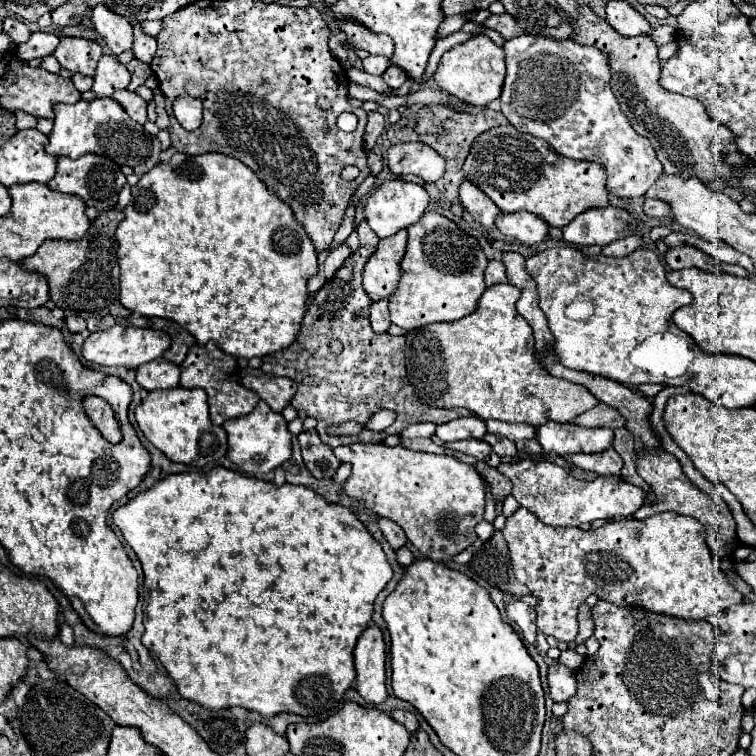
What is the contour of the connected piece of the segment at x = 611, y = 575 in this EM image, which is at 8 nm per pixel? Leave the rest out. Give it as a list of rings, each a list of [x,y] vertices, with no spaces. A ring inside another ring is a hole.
[[[520,508],[516,514],[506,518],[502,534],[508,544],[514,576],[528,586],[532,596],[540,600],[538,606],[534,608],[538,630],[542,630],[546,636],[554,636],[556,640],[574,642],[579,632],[579,622],[576,621],[578,608],[590,594],[596,594],[600,600],[618,606],[634,604],[650,612],[682,620],[702,620],[718,610],[726,610],[744,600],[718,574],[712,562],[710,546],[706,544],[706,528],[698,520],[690,516],[680,516],[676,512],[660,512],[644,520],[634,520],[634,518],[614,520],[606,522],[598,530],[584,532],[580,528],[546,526],[530,510]]]

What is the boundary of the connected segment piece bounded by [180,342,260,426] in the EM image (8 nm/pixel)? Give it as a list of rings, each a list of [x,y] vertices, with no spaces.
[[[208,342],[206,346],[194,344],[188,350],[188,356],[180,364],[180,368],[182,368],[180,386],[182,388],[204,388],[204,392],[208,394],[210,420],[218,426],[228,418],[238,418],[238,416],[250,414],[256,408],[256,404],[260,402],[256,392],[250,392],[240,384],[240,372],[238,372],[236,358],[222,352],[214,342]]]

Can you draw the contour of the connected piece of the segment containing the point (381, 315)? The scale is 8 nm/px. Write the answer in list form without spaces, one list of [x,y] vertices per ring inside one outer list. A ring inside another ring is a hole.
[[[378,300],[370,304],[370,322],[376,334],[384,334],[390,328],[390,314],[388,314],[388,300]]]

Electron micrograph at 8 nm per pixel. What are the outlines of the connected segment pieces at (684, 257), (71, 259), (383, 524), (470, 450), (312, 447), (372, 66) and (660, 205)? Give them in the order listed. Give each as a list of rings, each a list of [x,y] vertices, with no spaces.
[[[678,244],[674,248],[666,250],[664,256],[666,264],[672,270],[682,270],[682,268],[700,268],[700,270],[710,270],[710,272],[726,272],[732,276],[742,276],[742,278],[750,278],[748,272],[740,266],[734,264],[720,264],[716,262],[714,256],[698,250],[696,246],[688,246],[688,244]]]
[[[110,208],[100,212],[98,218],[90,224],[90,230],[80,240],[46,240],[38,252],[26,258],[22,264],[28,270],[42,272],[50,284],[50,298],[62,310],[76,312],[96,312],[110,314],[114,318],[128,318],[132,312],[122,308],[118,300],[118,260],[116,260],[116,240],[114,228],[122,220],[124,212]]]
[[[380,518],[380,520],[378,520],[378,524],[380,524],[380,530],[384,532],[384,536],[386,536],[388,544],[390,544],[394,550],[398,550],[398,548],[406,546],[408,538],[406,538],[404,530],[402,530],[396,522],[392,522],[392,520],[388,520],[388,518]]]
[[[474,438],[444,444],[444,448],[452,448],[452,450],[456,450],[456,452],[470,454],[470,456],[474,456],[474,458],[476,458],[476,460],[480,460],[480,462],[482,462],[490,452],[492,452],[492,448],[490,448],[484,440],[474,440]]]
[[[304,430],[298,434],[298,444],[302,448],[302,458],[306,468],[312,472],[312,476],[320,480],[330,480],[340,466],[336,456],[332,454],[332,448],[322,444],[318,434],[314,430]]]
[[[368,56],[362,60],[362,68],[368,74],[384,74],[384,70],[390,66],[390,60],[384,56]]]
[[[646,198],[646,200],[644,200],[644,214],[646,214],[646,216],[656,216],[656,218],[660,218],[660,216],[668,216],[670,210],[668,210],[666,202],[658,202],[658,200]]]

